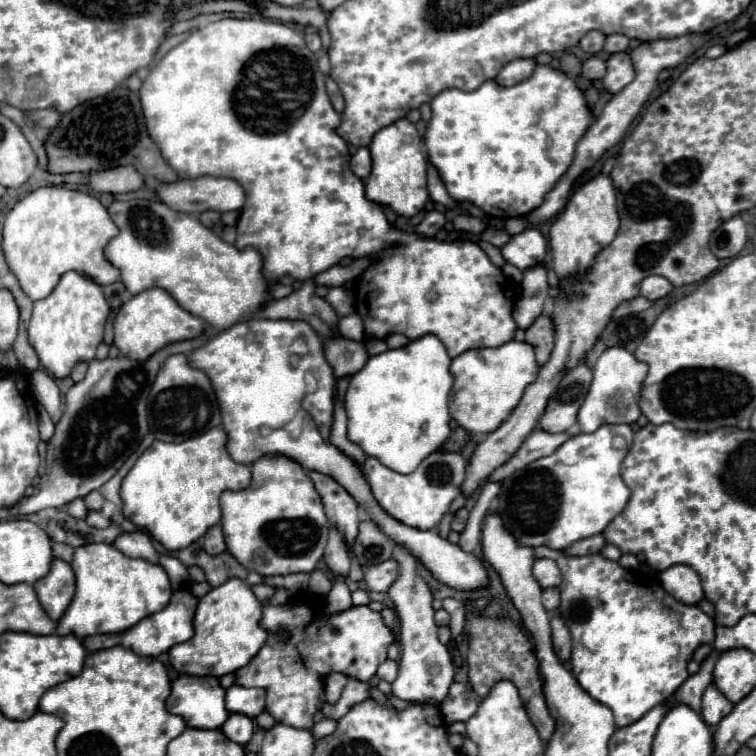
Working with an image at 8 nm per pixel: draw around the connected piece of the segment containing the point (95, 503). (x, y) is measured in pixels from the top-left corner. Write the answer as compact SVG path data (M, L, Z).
M97 490L89 492L83 500L85 500L85 506L87 506L89 510L101 510L101 506L103 506L103 502L105 502L105 498L101 496L101 492L97 492Z

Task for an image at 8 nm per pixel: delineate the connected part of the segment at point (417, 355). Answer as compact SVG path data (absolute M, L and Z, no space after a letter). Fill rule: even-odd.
M433 334L411 340L403 348L371 356L349 380L345 394L349 440L359 444L367 456L381 460L383 466L399 474L411 474L451 434L447 396L453 376L449 364L451 358L445 346Z

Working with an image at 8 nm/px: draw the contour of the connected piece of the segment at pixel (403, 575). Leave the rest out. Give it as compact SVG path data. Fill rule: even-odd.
M395 546L393 558L399 562L399 578L389 588L389 598L395 604L395 610L401 620L401 668L395 678L393 696L401 700L411 702L431 702L441 704L445 700L445 694L449 694L449 686L455 678L455 666L451 660L451 654L447 646L443 646L437 638L437 624L433 618L433 606L431 606L431 590L423 582L423 578L417 574L417 560L403 548Z

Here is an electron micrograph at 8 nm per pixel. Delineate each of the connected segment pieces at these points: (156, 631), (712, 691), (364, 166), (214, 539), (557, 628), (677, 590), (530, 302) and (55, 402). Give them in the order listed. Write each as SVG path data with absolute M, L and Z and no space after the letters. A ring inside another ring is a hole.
M187 588L175 590L171 596L171 602L165 610L151 614L149 618L143 618L141 622L137 622L137 626L121 632L121 634L101 634L101 636L85 636L83 644L89 652L95 650L105 650L109 646L129 646L129 650L133 650L135 654L141 656L159 656L163 652L169 652L175 644L187 642L189 638L193 638L195 634L195 626L193 626L193 618L195 618L195 610L197 610L197 602L199 598L195 594L191 594Z
M709 686L703 694L703 710L701 716L709 726L717 726L721 718L725 718L733 710L733 704L715 688Z
M359 148L355 152L355 156L351 158L351 170L361 178L365 180L369 176L369 166L371 166L371 154L367 148Z
M213 526L205 536L203 536L203 548L209 556L219 556L225 552L225 538L221 532L221 526Z
M559 616L551 618L551 638L553 638L553 650L557 654L557 658L565 664L569 662L569 654L571 654L571 636L569 630L565 626L565 622Z
M675 564L659 574L663 588L673 594L679 602L685 604L697 604L703 598L703 588L701 588L701 578L699 574L687 566L687 564Z
M537 264L523 272L523 296L517 300L513 310L513 318L523 330L543 312L543 302L549 296L547 272L547 264Z
M35 370L31 374L31 388L37 402L47 410L53 422L61 418L61 394L55 384L55 378L49 376L45 370Z

